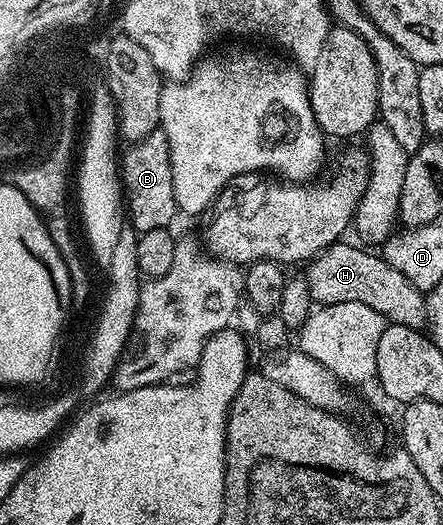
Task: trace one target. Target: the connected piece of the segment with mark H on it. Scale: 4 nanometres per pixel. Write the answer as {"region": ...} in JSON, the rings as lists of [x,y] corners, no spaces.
{"region":[[[343,239],[336,241],[324,253],[318,253],[306,262],[307,289],[314,304],[324,306],[356,301],[379,312],[387,323],[422,330],[427,324],[425,293],[391,267],[378,252],[345,242]]]}

